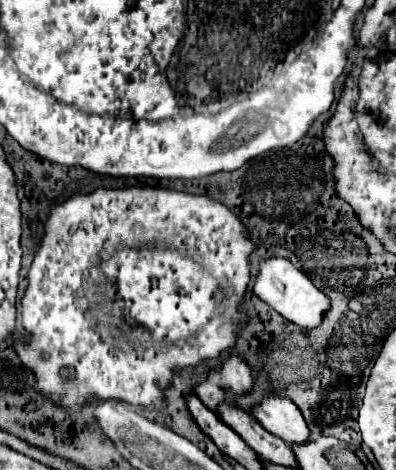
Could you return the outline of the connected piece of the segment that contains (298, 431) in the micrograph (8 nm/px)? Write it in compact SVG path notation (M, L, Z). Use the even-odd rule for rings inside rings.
M265 396L261 404L253 410L253 416L265 430L283 438L287 444L303 444L311 440L305 418L287 396Z

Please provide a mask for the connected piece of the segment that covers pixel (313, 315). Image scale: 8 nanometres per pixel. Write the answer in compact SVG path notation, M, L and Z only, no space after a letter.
M285 258L263 260L261 272L255 282L255 294L265 304L269 304L273 310L277 310L285 320L289 320L301 328L307 328L307 330L321 326L325 312L331 308L331 300L301 270L297 270Z

